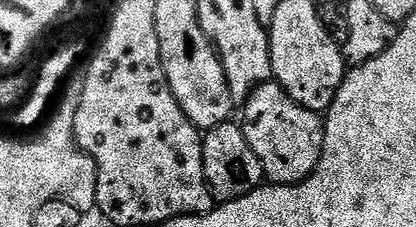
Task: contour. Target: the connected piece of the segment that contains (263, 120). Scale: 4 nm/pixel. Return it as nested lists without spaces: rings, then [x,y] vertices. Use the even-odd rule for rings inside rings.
[[[274,82],[256,88],[242,108],[243,133],[261,162],[264,177],[272,185],[302,184],[314,174],[323,153],[325,120],[320,113],[302,108],[280,84]]]

